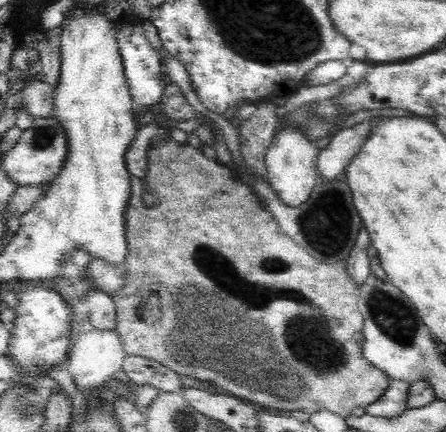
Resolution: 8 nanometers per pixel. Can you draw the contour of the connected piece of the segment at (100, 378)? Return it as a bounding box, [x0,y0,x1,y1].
[66,329,126,391]

